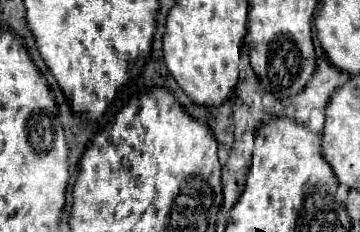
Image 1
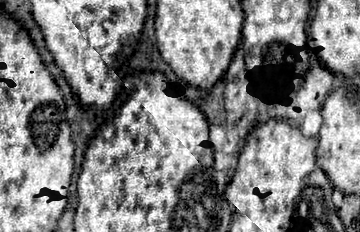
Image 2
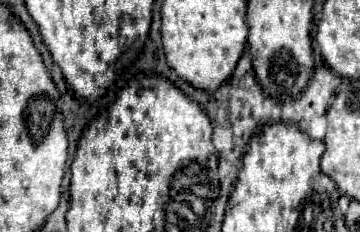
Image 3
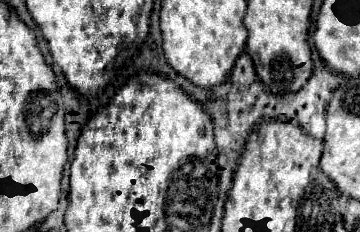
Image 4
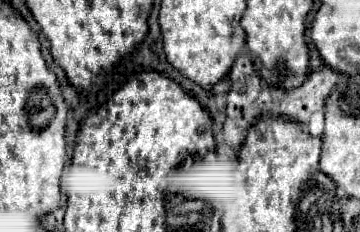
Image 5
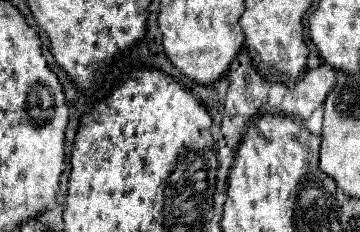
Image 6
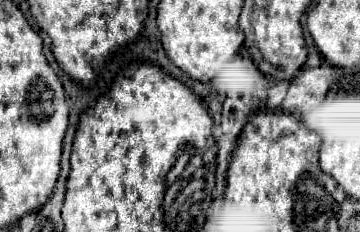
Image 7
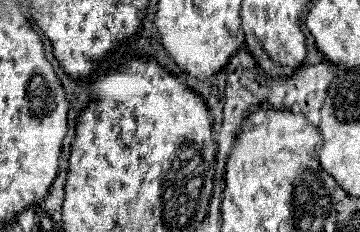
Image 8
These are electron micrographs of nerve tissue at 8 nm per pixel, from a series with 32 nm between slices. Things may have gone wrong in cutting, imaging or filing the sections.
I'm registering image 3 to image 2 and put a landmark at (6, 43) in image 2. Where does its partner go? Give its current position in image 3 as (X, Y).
(0, 38)

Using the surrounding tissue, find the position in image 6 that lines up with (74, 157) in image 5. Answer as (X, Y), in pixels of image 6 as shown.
(74, 157)

